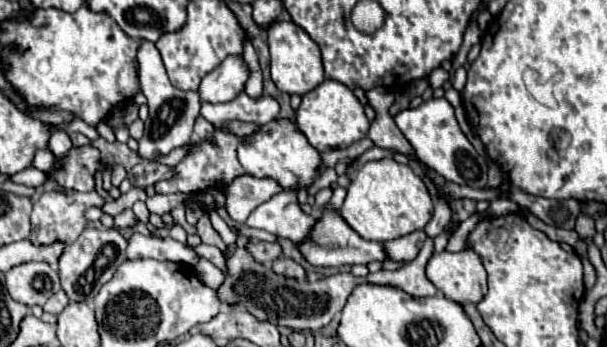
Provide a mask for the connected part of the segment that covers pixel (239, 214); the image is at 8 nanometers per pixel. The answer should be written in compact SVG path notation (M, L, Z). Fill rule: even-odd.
M251 175L235 179L227 189L227 213L233 221L247 221L247 217L275 193L281 193L283 187L271 179L257 179Z

